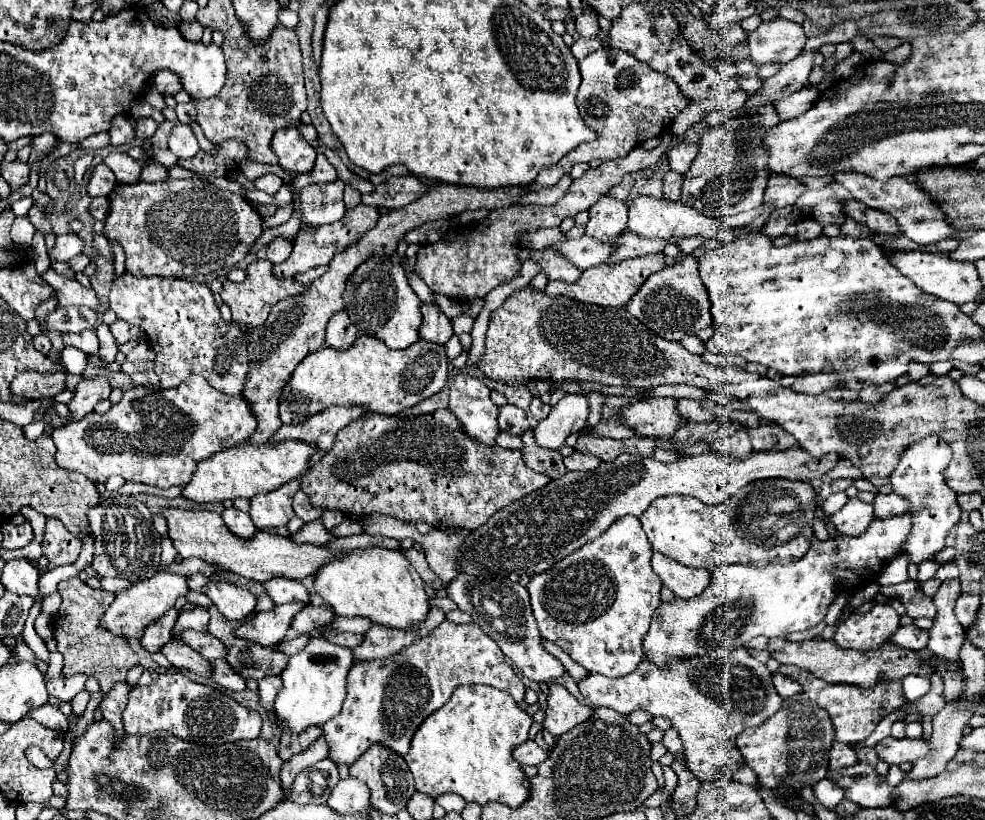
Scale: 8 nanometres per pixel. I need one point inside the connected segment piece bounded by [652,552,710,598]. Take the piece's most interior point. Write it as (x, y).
(685, 582)

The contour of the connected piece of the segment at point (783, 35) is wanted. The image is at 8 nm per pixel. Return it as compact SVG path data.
M774 18L762 22L754 32L748 34L750 58L754 64L780 62L786 64L794 60L806 44L802 24L784 18Z

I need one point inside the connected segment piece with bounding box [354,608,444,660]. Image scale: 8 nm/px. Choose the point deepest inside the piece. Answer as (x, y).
(381, 641)

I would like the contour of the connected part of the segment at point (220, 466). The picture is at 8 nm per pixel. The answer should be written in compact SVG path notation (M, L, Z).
M282 440L278 444L238 444L230 450L220 450L218 454L212 454L210 458L202 460L190 480L190 484L184 488L184 496L194 502L222 502L222 500L234 500L238 496L252 498L260 492L272 492L286 482L300 478L310 468L312 456L318 452L316 446L310 442L298 442L298 440Z

